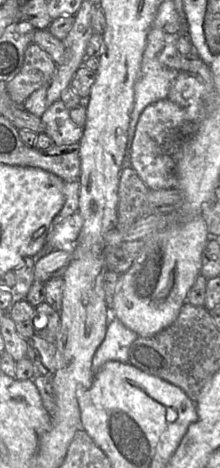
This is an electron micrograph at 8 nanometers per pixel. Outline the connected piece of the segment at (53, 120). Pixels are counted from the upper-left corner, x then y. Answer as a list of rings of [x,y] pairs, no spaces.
[[[59,99],[41,116],[44,133],[52,138],[57,146],[78,143],[83,128],[76,125],[70,117],[70,110]]]

